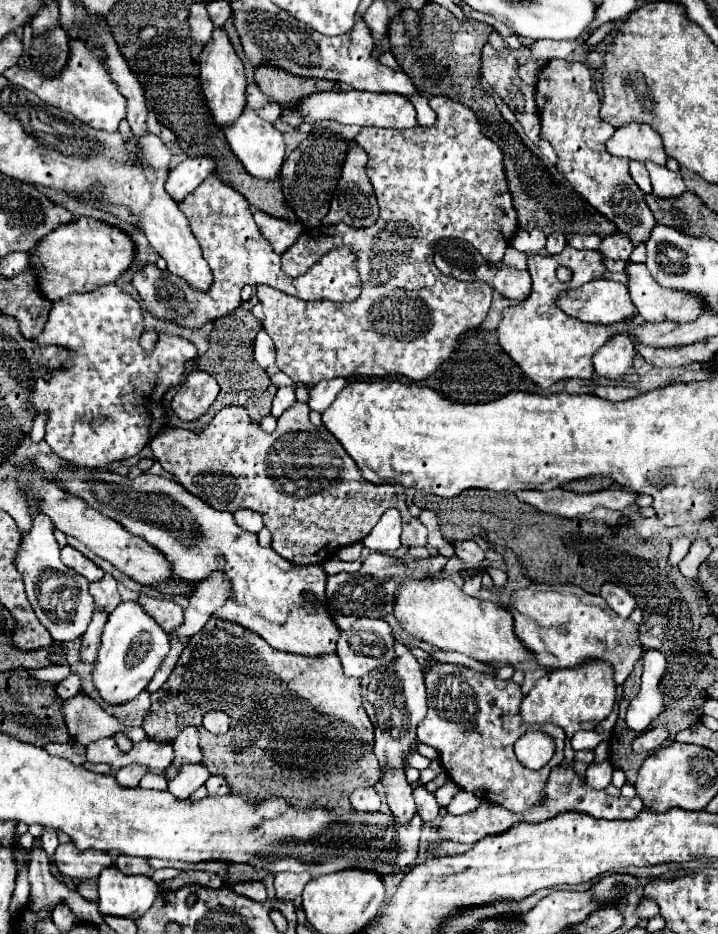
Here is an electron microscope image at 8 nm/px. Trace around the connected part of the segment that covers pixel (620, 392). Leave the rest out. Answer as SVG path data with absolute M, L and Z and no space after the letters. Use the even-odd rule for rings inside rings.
M598 386L598 388L592 390L592 394L598 396L598 398L616 402L616 400L628 400L628 398L640 394L640 392L634 390L634 388L628 388L628 386Z

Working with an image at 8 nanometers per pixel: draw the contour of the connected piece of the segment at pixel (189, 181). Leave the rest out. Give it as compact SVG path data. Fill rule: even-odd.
M208 158L184 160L174 170L170 170L164 188L172 200L182 202L196 186L200 186L200 182L210 172L212 172L212 160L208 160Z

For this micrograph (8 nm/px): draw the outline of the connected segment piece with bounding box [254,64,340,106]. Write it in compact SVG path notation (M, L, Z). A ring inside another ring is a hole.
M262 64L254 70L254 80L262 92L272 96L272 100L280 102L282 106L296 102L312 92L328 92L340 90L340 84L334 80L318 80L318 78L300 78L286 70Z

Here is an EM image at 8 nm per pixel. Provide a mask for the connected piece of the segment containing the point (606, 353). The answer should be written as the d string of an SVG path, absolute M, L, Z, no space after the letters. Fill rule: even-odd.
M614 334L612 340L608 340L600 350L594 352L594 372L598 376L606 378L622 378L626 370L632 366L632 360L636 356L634 342L630 336Z

